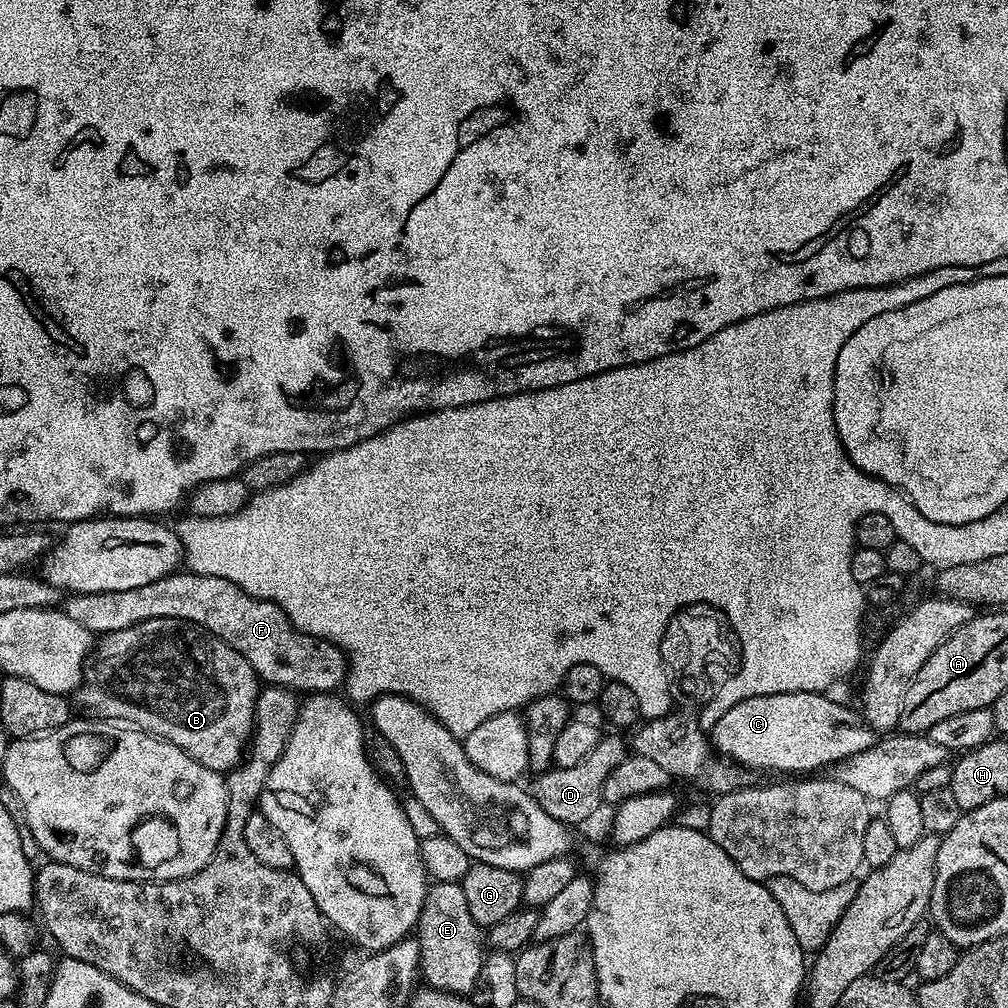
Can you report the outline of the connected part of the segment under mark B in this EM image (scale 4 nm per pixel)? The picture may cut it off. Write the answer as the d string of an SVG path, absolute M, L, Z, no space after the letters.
M150 618L126 630L106 632L99 637L84 669L84 678L74 693L74 708L90 720L119 722L149 732L178 746L190 758L210 770L227 774L244 759L252 739L254 710L262 681L254 666L226 642L188 620Z

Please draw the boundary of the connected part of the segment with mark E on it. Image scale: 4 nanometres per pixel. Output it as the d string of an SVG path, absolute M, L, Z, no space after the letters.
M435 881L427 889L416 927L416 939L419 942L420 969L425 983L442 992L471 995L483 975L486 948L483 929L471 917L465 891L459 881Z

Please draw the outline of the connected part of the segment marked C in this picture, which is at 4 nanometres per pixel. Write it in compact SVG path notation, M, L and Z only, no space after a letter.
M783 692L746 698L730 706L710 729L711 743L719 755L757 773L816 774L819 768L831 769L833 764L866 750L877 739L877 733L857 709L855 712L819 692Z

